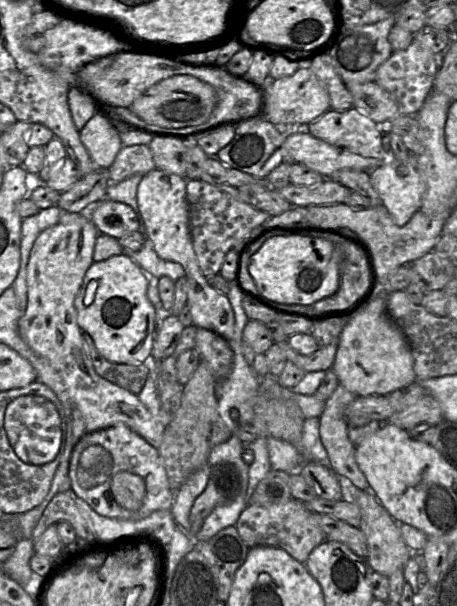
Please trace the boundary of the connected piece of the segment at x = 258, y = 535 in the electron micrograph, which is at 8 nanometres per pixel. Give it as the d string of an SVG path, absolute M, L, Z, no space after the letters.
M295 499L270 506L250 504L243 510L235 526L249 548L278 547L303 564L312 550L325 541L324 535L316 523L315 513L305 503Z

